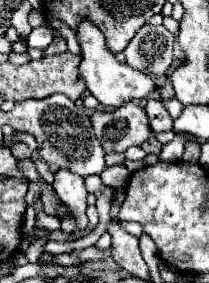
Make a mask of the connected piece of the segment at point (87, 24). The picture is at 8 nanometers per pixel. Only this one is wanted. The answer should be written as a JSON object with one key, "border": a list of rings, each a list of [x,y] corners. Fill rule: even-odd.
{"border":[[[87,19],[79,21],[77,39],[81,45],[81,65],[79,65],[81,75],[87,83],[87,89],[91,91],[93,97],[99,99],[101,105],[119,107],[133,99],[145,99],[145,97],[149,97],[149,93],[155,91],[155,83],[151,77],[147,77],[143,73],[135,73],[131,67],[117,61],[117,57],[105,45],[105,35],[99,31],[99,27],[93,21],[87,21]]]}

